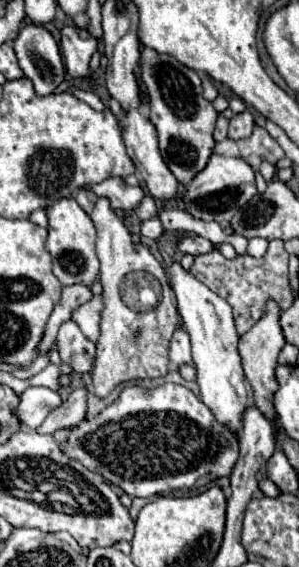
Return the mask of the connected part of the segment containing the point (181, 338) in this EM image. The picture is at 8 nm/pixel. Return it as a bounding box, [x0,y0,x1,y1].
[169,329,191,365]

